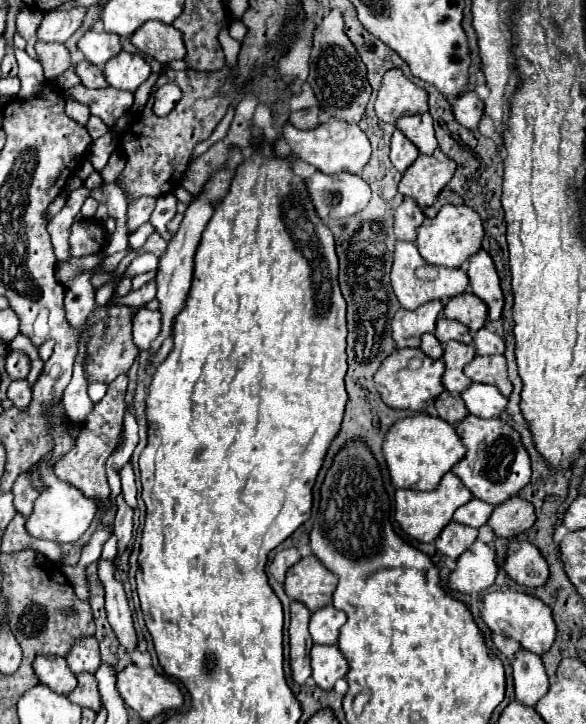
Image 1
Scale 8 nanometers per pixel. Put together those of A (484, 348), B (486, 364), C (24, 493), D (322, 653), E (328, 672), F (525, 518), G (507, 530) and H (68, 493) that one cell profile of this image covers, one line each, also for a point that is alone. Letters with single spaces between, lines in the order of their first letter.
A
B
C
D E
F G
H

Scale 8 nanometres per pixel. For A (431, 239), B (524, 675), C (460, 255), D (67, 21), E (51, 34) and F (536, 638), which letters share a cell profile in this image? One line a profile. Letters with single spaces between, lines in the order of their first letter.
A C
B
D E
F

